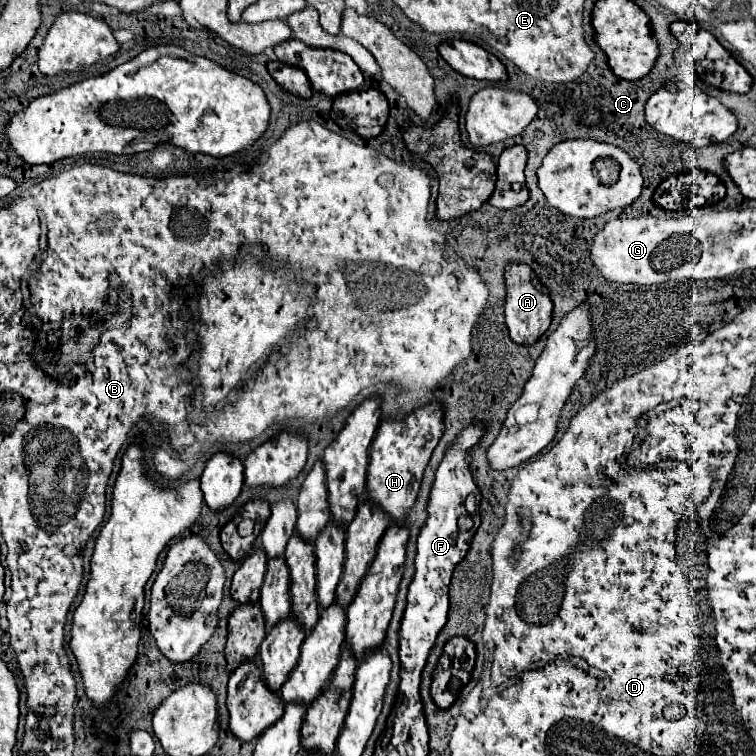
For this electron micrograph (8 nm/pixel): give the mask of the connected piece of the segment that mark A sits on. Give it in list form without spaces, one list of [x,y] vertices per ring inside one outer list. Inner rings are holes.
[[[508,263],[504,271],[506,279],[506,303],[504,303],[504,317],[510,337],[520,345],[534,343],[550,325],[552,321],[552,299],[546,291],[546,285],[534,275],[532,267],[526,263]]]

